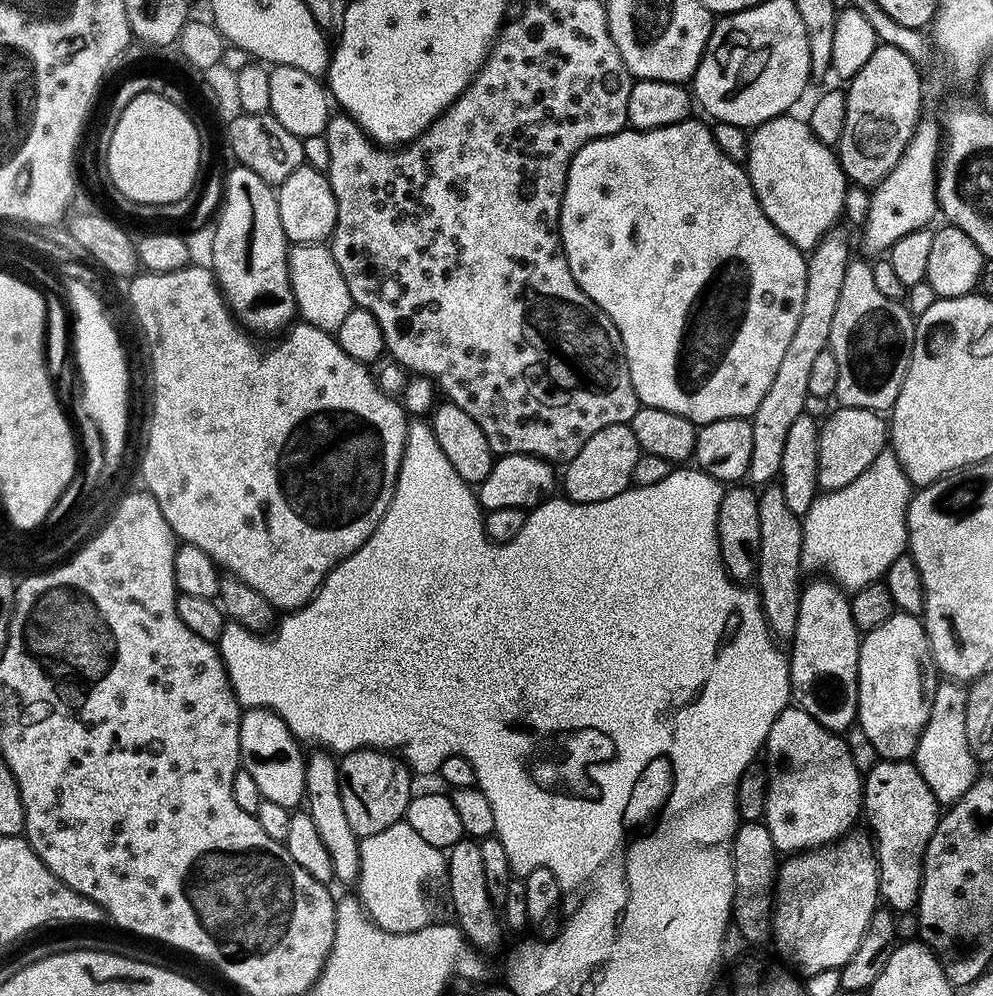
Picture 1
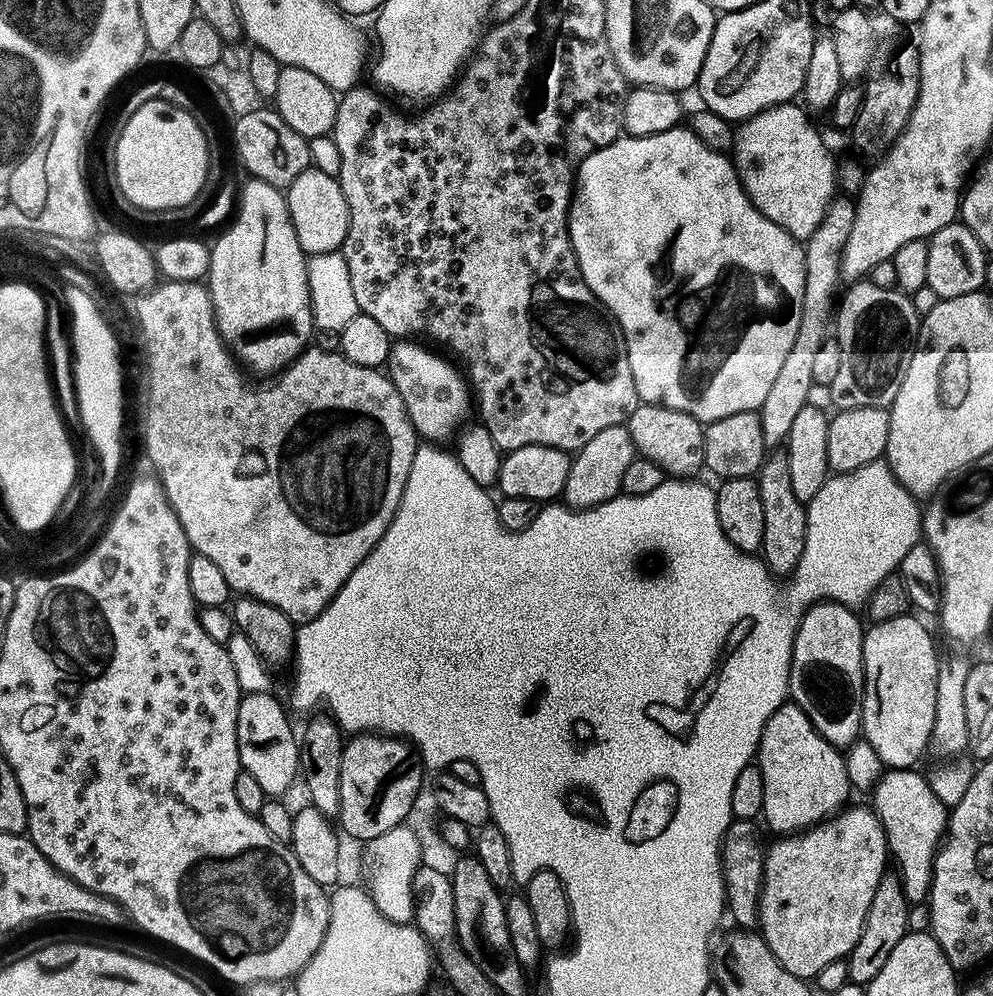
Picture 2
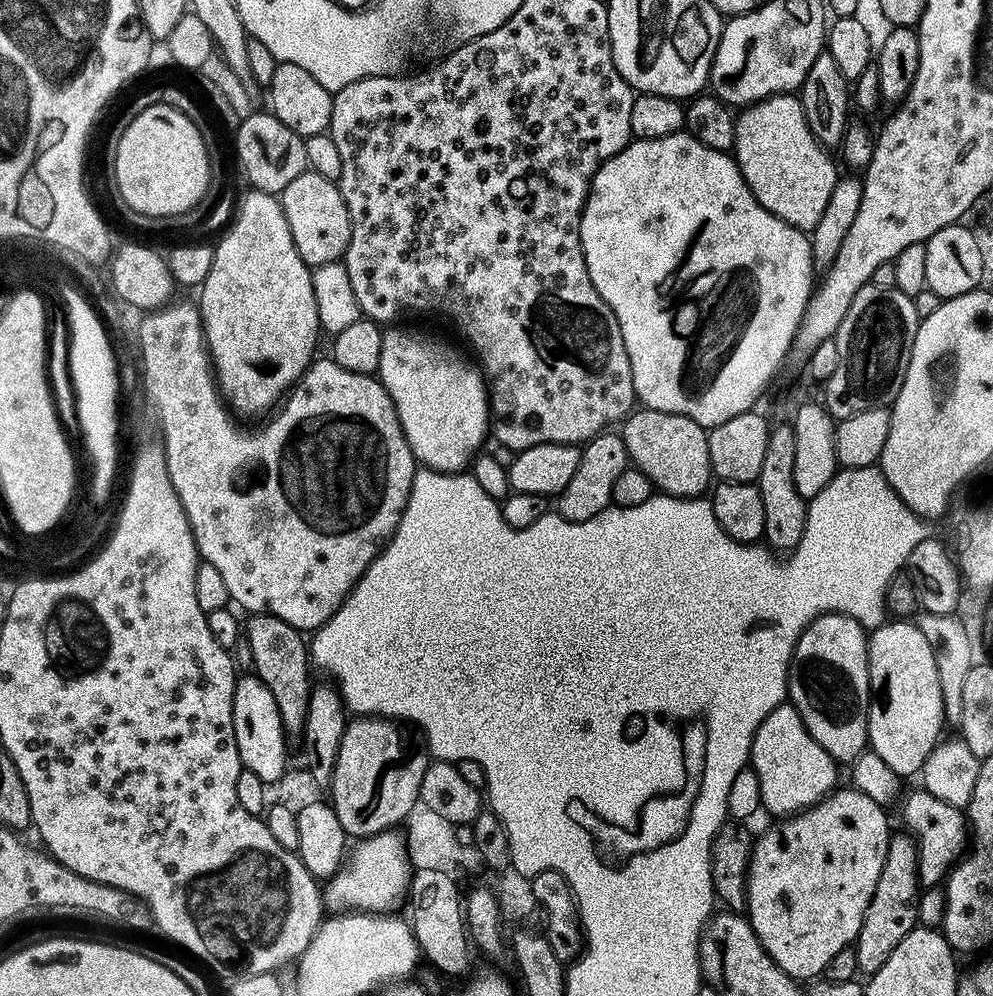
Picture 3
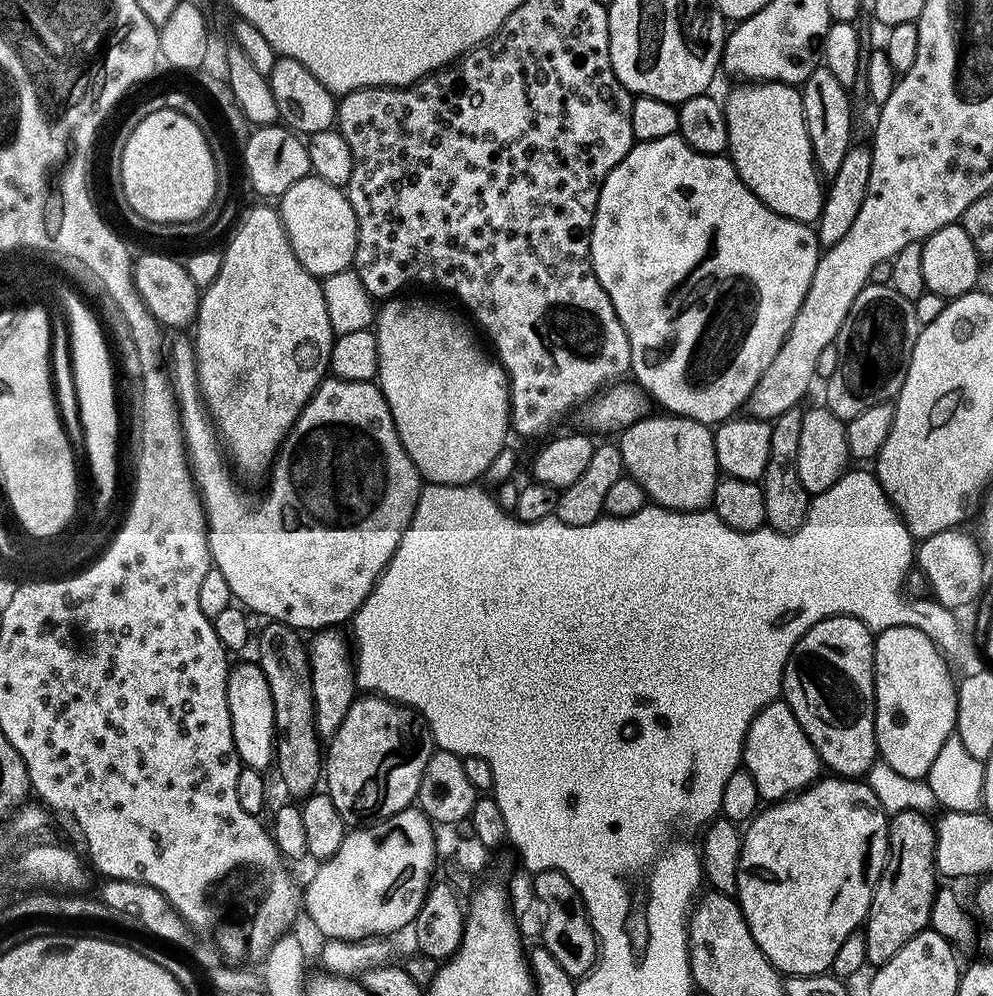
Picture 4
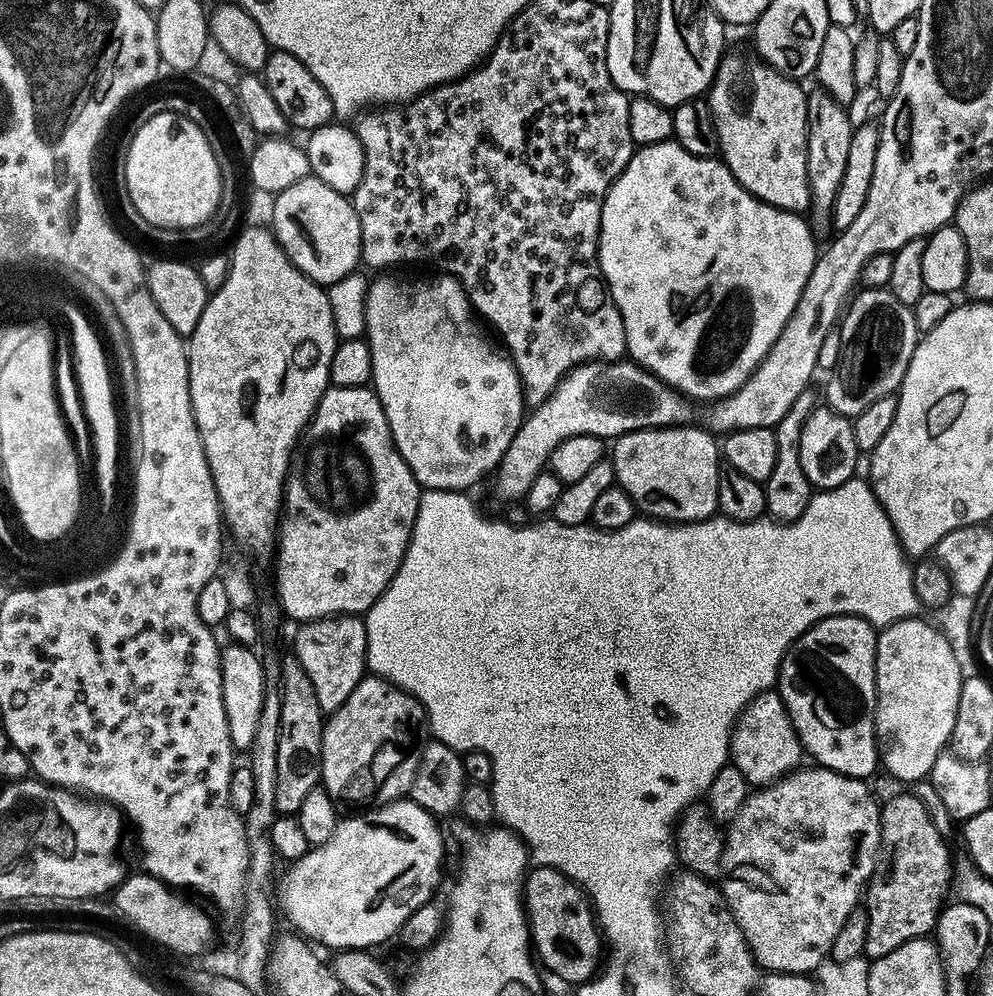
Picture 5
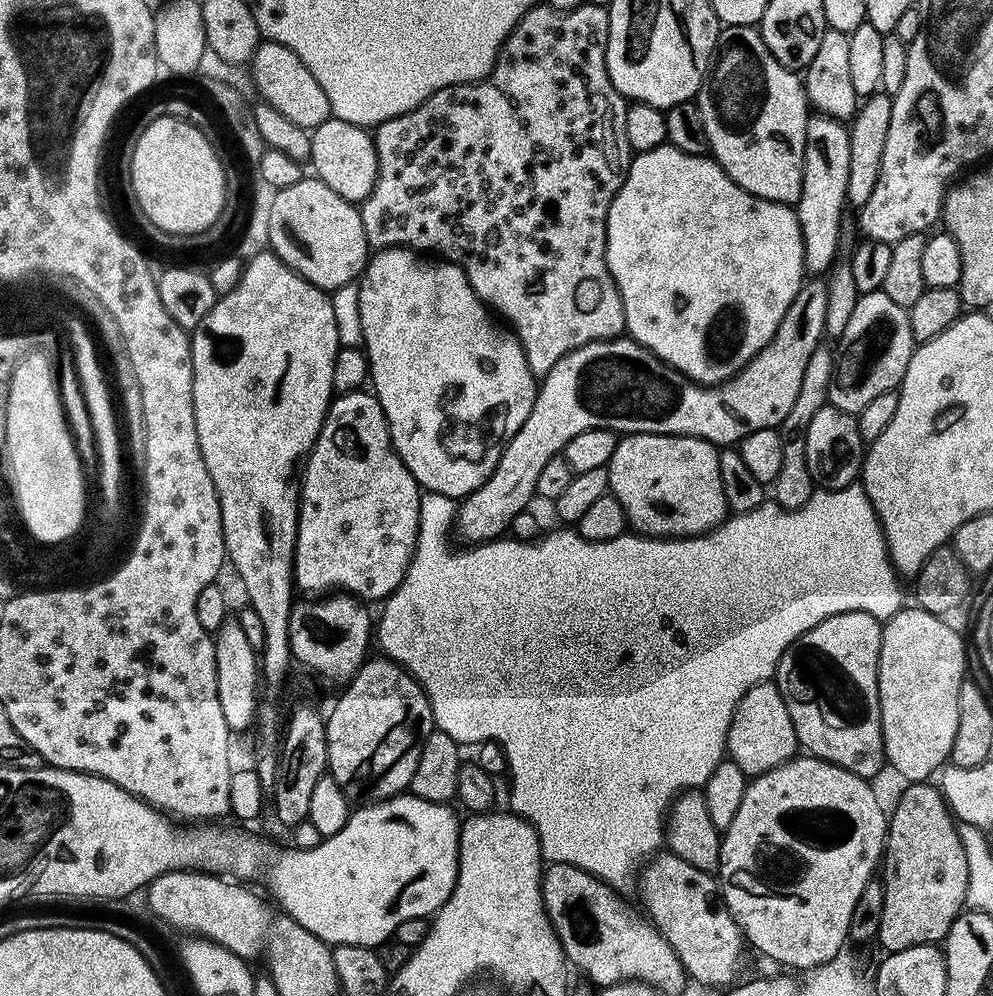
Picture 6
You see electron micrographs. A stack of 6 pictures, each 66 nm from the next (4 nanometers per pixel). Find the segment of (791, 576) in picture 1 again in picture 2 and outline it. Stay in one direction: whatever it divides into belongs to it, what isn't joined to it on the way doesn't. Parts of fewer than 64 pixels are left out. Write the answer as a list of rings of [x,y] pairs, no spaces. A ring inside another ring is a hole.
[[[772,450],[767,453],[764,465],[758,473],[756,485],[762,494],[762,518],[764,519],[760,547],[762,559],[773,577],[791,577],[806,546],[808,509],[801,500],[794,498],[794,490],[790,487],[790,462],[787,451]]]

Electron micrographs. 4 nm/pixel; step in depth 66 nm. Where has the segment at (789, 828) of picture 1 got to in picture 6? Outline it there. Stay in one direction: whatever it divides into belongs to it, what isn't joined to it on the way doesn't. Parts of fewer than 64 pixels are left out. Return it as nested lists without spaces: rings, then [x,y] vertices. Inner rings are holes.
[[[775,683],[756,684],[746,690],[730,722],[726,752],[749,778],[766,774],[797,755],[798,741],[794,722],[790,722],[790,710],[786,710],[786,702]]]

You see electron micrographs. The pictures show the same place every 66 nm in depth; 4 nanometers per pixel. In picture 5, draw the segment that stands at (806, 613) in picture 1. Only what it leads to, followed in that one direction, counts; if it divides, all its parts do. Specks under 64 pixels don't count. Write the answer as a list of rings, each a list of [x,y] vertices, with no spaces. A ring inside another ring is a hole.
[[[827,616],[824,620],[819,620],[813,628],[807,628],[793,644],[788,647],[788,652],[784,655],[784,661],[780,663],[780,674],[778,677],[778,691],[782,702],[786,706],[788,716],[792,720],[794,730],[800,739],[805,753],[809,757],[813,756],[815,763],[822,768],[829,768],[843,776],[849,776],[855,780],[867,781],[868,776],[875,777],[876,764],[881,763],[880,750],[876,739],[876,637],[877,629],[860,616]]]

